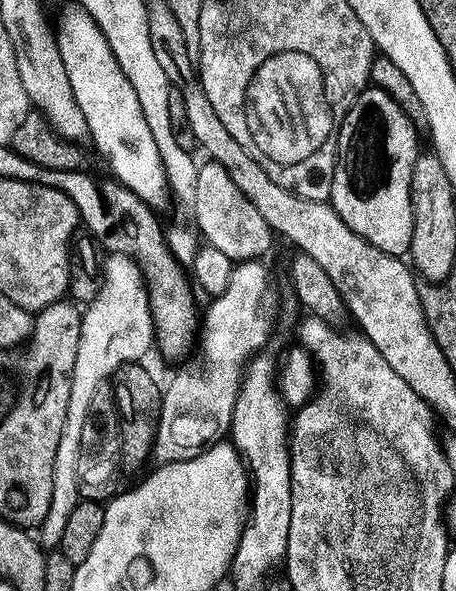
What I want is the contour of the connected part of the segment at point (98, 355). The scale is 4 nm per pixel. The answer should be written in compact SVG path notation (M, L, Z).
M112 253L103 260L102 271L100 291L96 299L89 302L83 310L80 344L69 383L68 410L53 464L52 502L44 523L38 528L39 544L48 551L60 545L70 513L81 498L81 483L77 475L80 438L96 391L120 366L143 360L142 357L155 344L150 307L152 294L143 270L128 255Z

